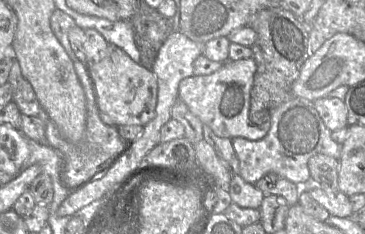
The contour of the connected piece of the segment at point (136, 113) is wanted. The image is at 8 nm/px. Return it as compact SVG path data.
M109 44L105 56L91 69L101 120L110 126L145 126L155 117L157 77L152 70L134 62L121 48Z

